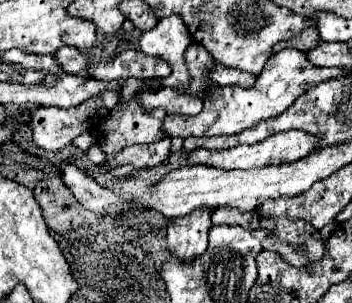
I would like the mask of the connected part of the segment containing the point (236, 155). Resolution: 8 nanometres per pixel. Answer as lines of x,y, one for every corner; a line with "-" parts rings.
287,130
281,134
271,136
269,140
263,140
259,144
251,144
251,146
237,146
231,150
223,150
223,152
209,152
209,150
195,150
187,156
189,164
207,164
207,166
215,166
215,168
223,168
223,170
249,170
249,168
261,168
267,164
283,164
283,162
293,162
299,160
303,156
307,156
317,144
319,144
319,136
301,132
301,130

